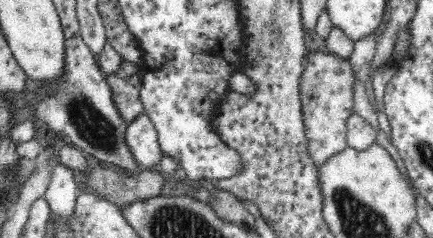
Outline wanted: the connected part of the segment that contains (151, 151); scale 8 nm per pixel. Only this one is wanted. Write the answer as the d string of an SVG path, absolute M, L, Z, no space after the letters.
M144 113L128 123L125 144L139 170L157 166L163 156L157 144L157 132Z

